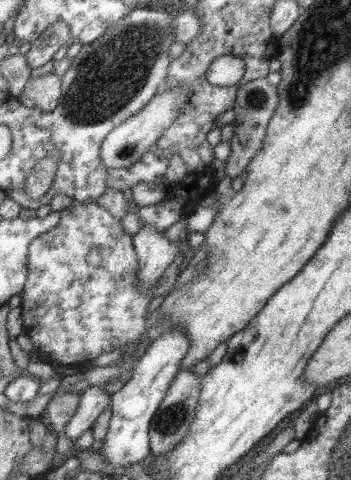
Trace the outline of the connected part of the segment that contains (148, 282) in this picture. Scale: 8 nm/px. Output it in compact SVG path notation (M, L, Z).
M145 224L132 236L137 260L139 290L145 292L160 278L163 271L178 254L181 241L170 241L163 232Z

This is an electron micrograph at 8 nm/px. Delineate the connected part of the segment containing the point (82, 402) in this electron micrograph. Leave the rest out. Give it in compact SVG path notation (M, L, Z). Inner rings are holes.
M90 384L80 396L75 414L65 424L65 436L71 441L77 440L95 422L98 414L110 406L109 398L103 386Z

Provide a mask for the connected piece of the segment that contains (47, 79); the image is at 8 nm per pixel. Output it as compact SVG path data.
M48 68L41 69L27 79L22 93L33 100L41 111L53 111L61 98L60 79L59 75L55 75Z

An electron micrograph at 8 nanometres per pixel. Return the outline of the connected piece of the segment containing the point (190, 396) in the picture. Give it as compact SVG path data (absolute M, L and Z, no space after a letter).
M183 368L178 370L173 381L167 388L167 393L163 401L159 403L159 407L155 411L148 428L148 447L151 455L164 455L177 447L177 442L185 437L191 421L195 416L195 407L199 399L201 389L201 377L193 373L191 368Z

